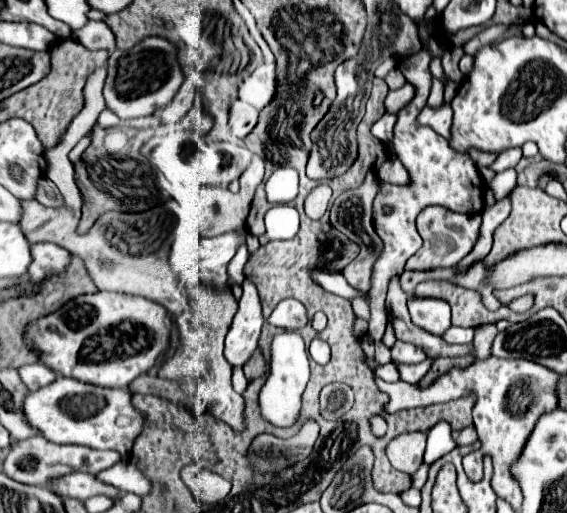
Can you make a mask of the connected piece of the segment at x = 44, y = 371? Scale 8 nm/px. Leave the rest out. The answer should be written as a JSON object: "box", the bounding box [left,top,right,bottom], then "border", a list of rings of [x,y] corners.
{"box":[20,362,56,390],"border":[[[36,362],[36,364],[30,364],[30,366],[22,366],[20,368],[20,378],[22,382],[26,382],[28,390],[38,390],[42,386],[48,386],[56,380],[56,372],[50,370],[46,364],[42,362]]]}

